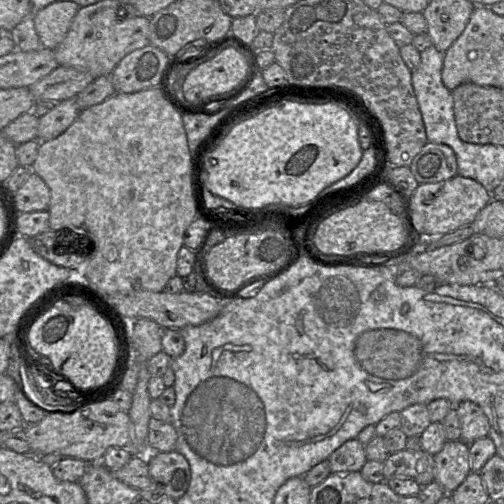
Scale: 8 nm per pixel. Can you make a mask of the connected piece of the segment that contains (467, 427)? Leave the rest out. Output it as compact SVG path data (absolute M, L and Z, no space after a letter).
M463 401L453 405L461 425L461 440L472 443L488 436L490 424L482 408L472 401Z

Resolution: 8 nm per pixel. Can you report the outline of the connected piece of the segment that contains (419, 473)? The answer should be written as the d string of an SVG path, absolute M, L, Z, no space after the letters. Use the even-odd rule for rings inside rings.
M403 449L390 454L383 464L385 481L395 477L411 478L421 486L434 481L433 455L423 450Z

